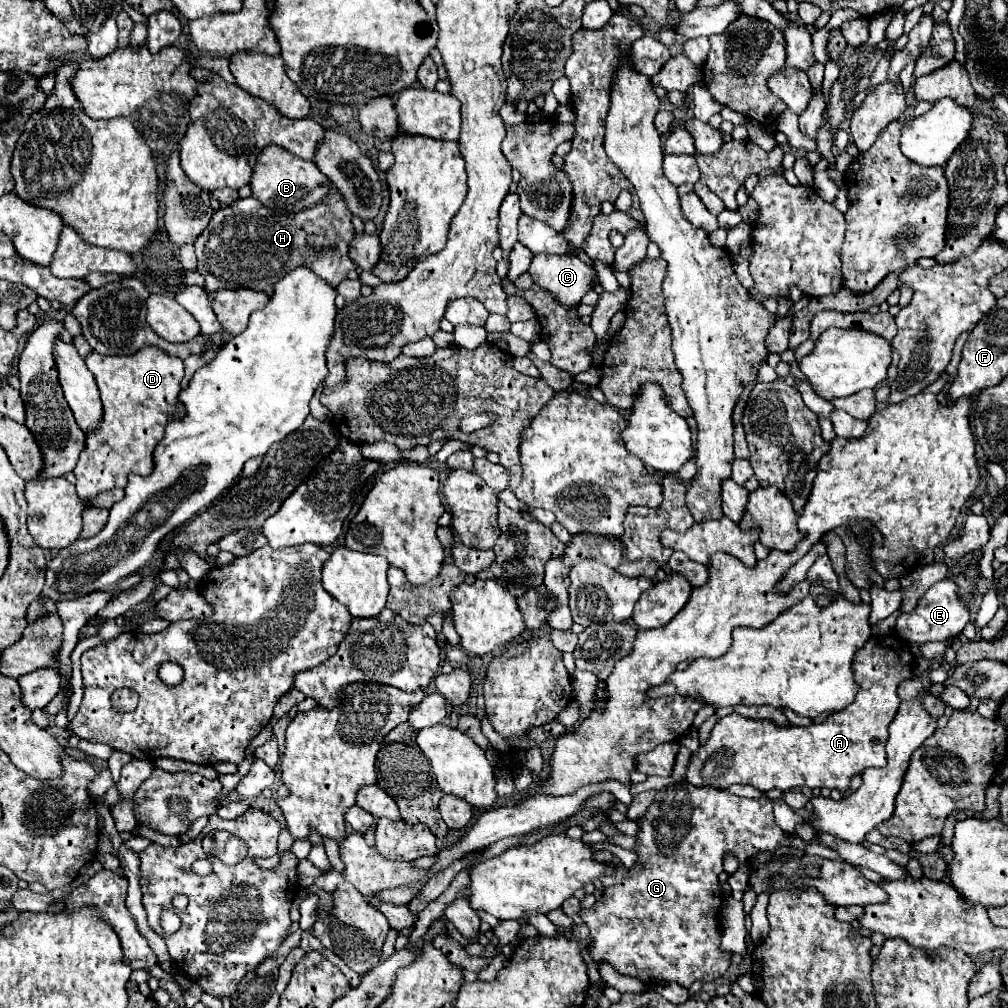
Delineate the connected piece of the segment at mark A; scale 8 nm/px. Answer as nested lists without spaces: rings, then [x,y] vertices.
[[[890,634],[890,636],[880,636],[880,638],[870,638],[860,652],[856,652],[856,660],[852,660],[852,670],[856,672],[856,700],[836,712],[830,714],[824,722],[810,724],[806,728],[780,728],[774,722],[768,720],[748,720],[738,714],[724,716],[716,722],[712,728],[708,740],[700,744],[700,748],[692,754],[686,778],[694,786],[712,786],[726,790],[732,784],[750,784],[758,790],[782,790],[788,792],[796,786],[808,786],[808,788],[830,788],[838,792],[846,792],[850,786],[850,778],[854,774],[862,774],[866,768],[874,766],[880,768],[886,764],[886,740],[888,740],[888,726],[896,716],[896,710],[900,706],[900,698],[896,694],[896,688],[902,680],[912,678],[912,652],[908,642],[902,638]]]

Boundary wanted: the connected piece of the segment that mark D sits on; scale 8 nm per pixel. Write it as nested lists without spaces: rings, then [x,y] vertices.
[[[148,346],[132,356],[100,356],[98,352],[90,352],[86,366],[96,378],[104,406],[100,424],[86,432],[86,448],[74,468],[78,496],[88,506],[88,500],[100,492],[124,488],[130,472],[140,476],[152,472],[152,452],[164,438],[166,420],[178,414],[184,364],[162,348]]]

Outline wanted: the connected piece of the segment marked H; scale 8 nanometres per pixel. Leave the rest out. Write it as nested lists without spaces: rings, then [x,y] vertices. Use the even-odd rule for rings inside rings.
[[[332,186],[322,204],[296,214],[278,216],[252,196],[238,200],[232,206],[220,208],[214,212],[208,228],[196,240],[194,248],[198,258],[198,272],[206,278],[208,292],[222,288],[252,288],[272,296],[272,286],[276,280],[300,264],[308,264],[312,272],[336,288],[342,280],[346,280],[348,272],[356,268],[348,256],[352,234],[352,212],[348,210],[338,188]],[[320,250],[322,254],[318,254]],[[306,252],[312,256],[310,260],[304,258]]]

